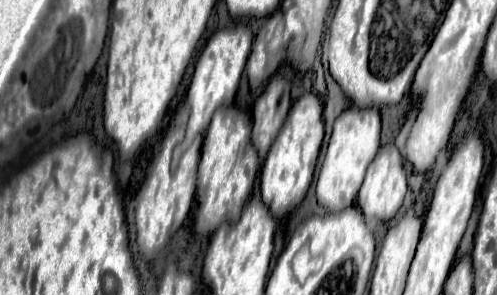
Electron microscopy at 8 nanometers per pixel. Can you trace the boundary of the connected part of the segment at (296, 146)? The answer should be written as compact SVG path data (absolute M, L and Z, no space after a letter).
M305 93L301 95L289 109L289 115L277 133L277 139L273 141L273 147L267 153L267 159L261 169L261 199L269 207L269 211L275 217L283 217L291 213L295 207L301 205L311 179L313 179L313 169L319 157L321 141L323 141L323 103L315 93Z

